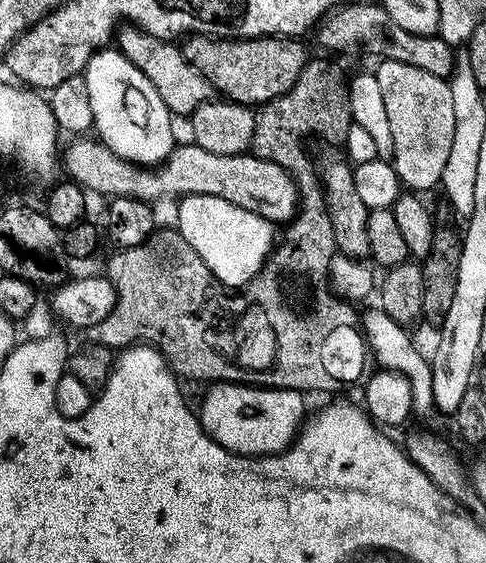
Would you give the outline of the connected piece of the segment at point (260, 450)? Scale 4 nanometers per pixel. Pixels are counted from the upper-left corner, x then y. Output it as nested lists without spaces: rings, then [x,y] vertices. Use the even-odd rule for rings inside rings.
[[[215,381],[210,384],[211,387],[207,391],[207,419],[205,415],[205,426],[207,434],[210,435],[213,441],[217,441],[225,449],[229,449],[235,455],[276,455],[277,452],[285,450],[295,442],[300,430],[301,424],[304,422],[305,414],[303,415],[303,399],[304,396],[298,391],[290,391],[287,387],[265,387],[262,385],[248,385],[245,383],[224,383]]]

